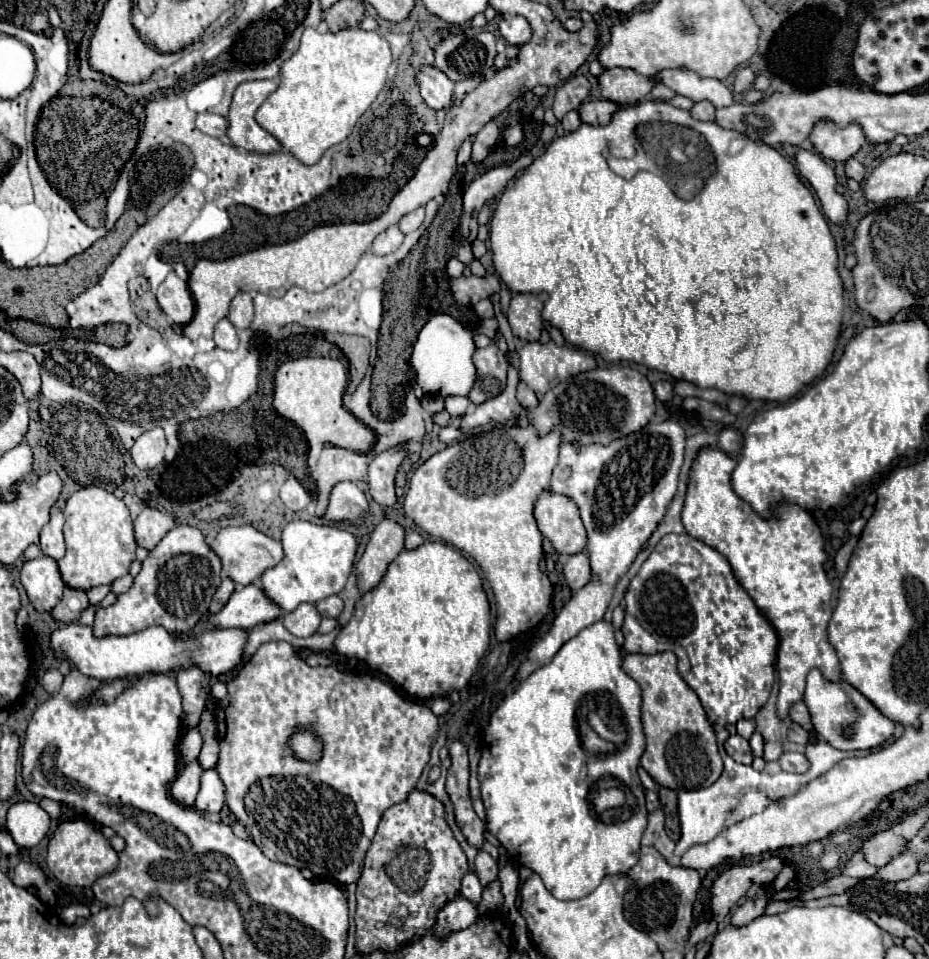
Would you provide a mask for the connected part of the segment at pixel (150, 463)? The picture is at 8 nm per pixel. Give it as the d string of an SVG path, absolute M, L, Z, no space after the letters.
M161 428L147 430L135 440L131 448L131 458L137 464L137 468L155 468L163 462L165 446L167 442Z

